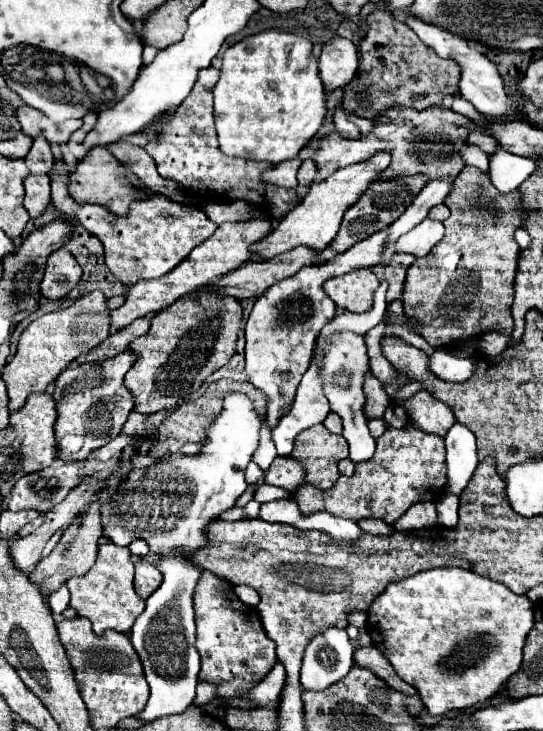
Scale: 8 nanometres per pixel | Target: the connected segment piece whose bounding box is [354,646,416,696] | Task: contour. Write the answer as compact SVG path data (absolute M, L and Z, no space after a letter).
M370 646L370 648L358 648L356 654L354 654L354 660L356 660L358 666L372 670L378 678L382 678L384 682L388 682L394 690L404 692L406 696L416 694L416 688L410 686L408 682L404 682L404 680L394 672L392 664L384 658L384 654L382 654L378 648L374 648L374 646Z

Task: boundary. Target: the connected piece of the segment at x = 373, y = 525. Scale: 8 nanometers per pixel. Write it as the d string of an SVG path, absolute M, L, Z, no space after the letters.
M368 518L368 520L360 520L358 522L360 528L368 534L390 534L392 526L388 526L384 520L376 520L376 518Z

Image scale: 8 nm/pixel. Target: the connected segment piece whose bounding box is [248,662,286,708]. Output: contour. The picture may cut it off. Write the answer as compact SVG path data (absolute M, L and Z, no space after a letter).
M278 662L278 664L272 668L272 672L248 692L250 700L252 700L256 706L260 706L260 708L264 708L264 706L276 706L278 696L280 696L282 686L284 686L284 676L286 676L284 664Z

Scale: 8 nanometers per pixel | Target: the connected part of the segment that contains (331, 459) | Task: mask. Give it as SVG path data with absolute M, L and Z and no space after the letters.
M316 424L296 438L292 456L304 464L308 484L328 490L340 478L338 462L348 458L348 444L344 436L328 432L324 424Z

